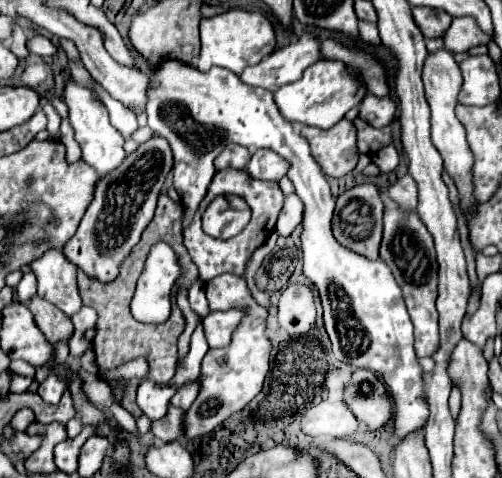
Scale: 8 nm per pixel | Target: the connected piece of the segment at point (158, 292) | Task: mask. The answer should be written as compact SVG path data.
M156 242L148 254L148 260L144 264L144 270L138 278L138 286L136 286L136 294L132 298L132 316L138 322L164 322L170 316L170 296L172 296L172 288L176 286L178 276L182 274L182 266L178 264L178 254L172 250L172 246L168 246L166 242Z

